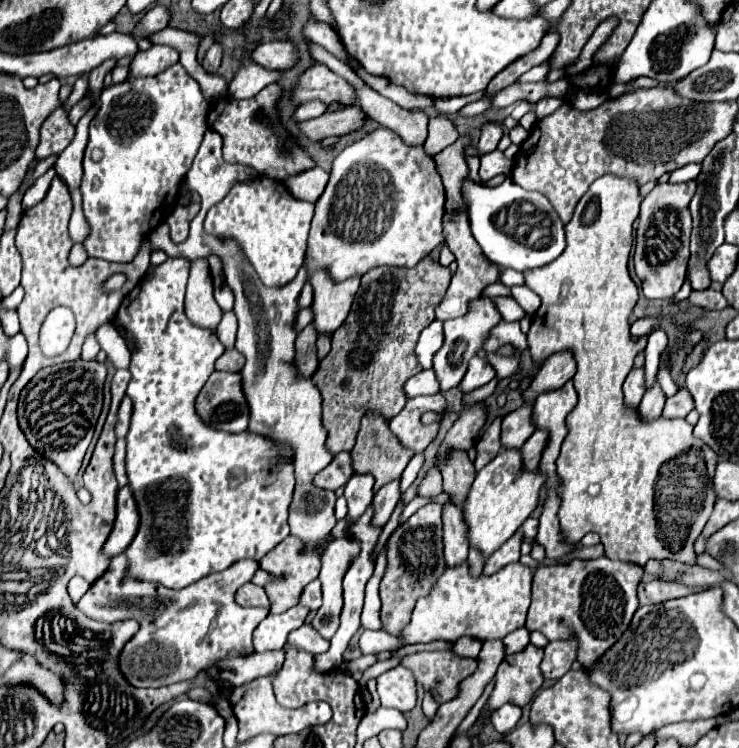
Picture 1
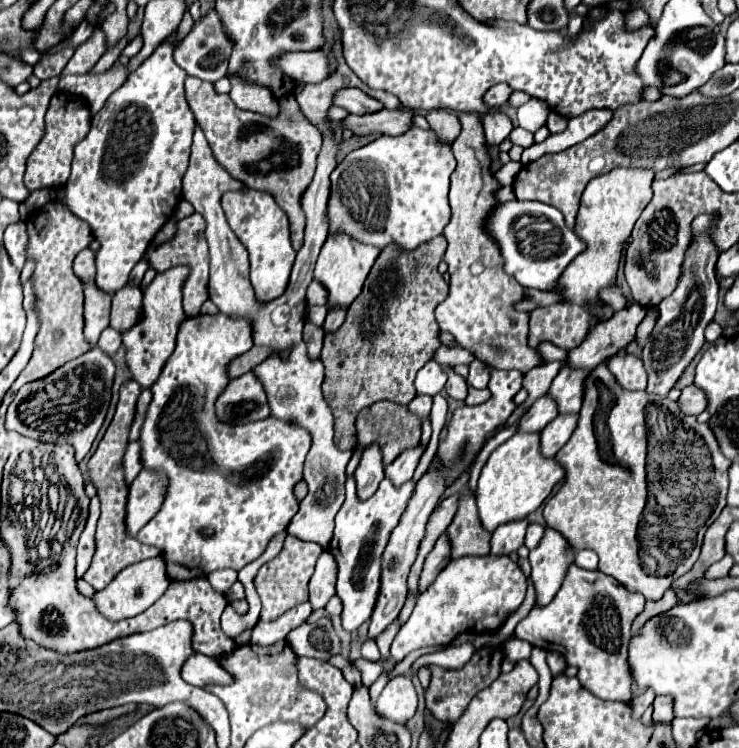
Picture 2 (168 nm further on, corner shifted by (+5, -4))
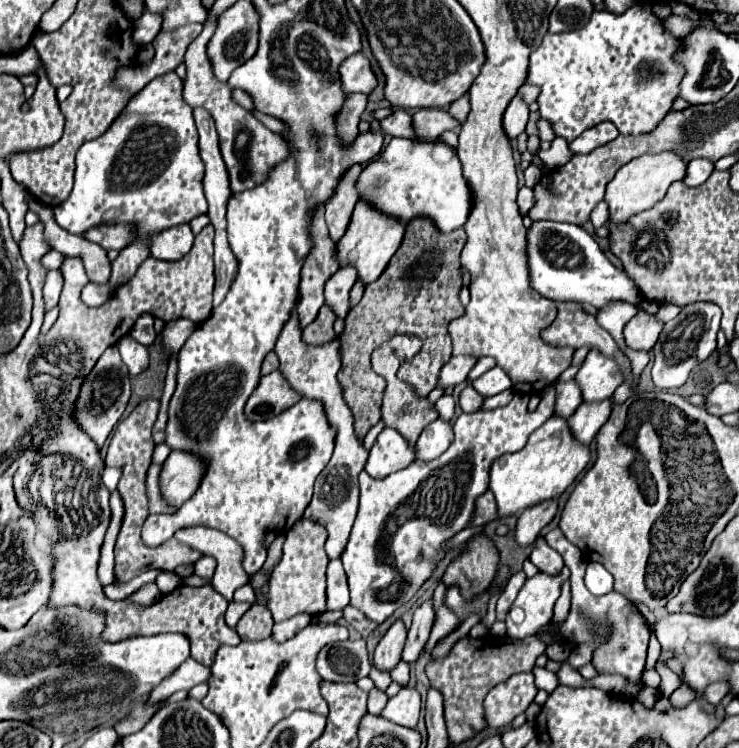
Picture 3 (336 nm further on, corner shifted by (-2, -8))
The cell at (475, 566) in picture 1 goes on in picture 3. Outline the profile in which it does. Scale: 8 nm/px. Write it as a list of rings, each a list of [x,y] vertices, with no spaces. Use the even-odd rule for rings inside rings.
[[[477,536],[469,544],[469,550],[449,564],[443,584],[445,588],[459,584],[459,592],[463,592],[463,596],[477,596],[483,592],[483,588],[489,588],[491,580],[495,578],[497,562],[499,552],[493,542],[485,536]]]

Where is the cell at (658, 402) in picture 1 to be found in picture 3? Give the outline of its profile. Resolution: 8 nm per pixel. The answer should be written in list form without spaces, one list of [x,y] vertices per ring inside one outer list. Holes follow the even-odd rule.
[[[695,302],[681,310],[677,318],[665,324],[657,344],[653,346],[655,364],[651,370],[653,384],[661,390],[679,388],[685,384],[689,372],[717,350],[717,332],[721,322],[721,308],[711,302]]]

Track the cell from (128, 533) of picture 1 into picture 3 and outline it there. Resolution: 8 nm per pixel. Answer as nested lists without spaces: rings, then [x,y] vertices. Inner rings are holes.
[[[171,452],[163,464],[161,472],[161,490],[169,504],[181,506],[187,502],[195,488],[203,480],[203,460],[191,456],[191,452]]]

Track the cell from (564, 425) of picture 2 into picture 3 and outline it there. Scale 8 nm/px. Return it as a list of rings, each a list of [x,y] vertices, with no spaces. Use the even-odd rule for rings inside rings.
[[[605,398],[601,402],[583,402],[573,416],[569,418],[569,426],[573,436],[583,442],[589,444],[595,434],[599,432],[599,428],[607,422],[609,414],[611,414],[611,398]]]

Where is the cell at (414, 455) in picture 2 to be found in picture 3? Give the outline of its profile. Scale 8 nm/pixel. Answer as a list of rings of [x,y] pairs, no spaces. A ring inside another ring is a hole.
[[[441,418],[433,420],[419,436],[417,440],[417,458],[419,460],[433,460],[439,454],[443,454],[443,450],[447,450],[447,446],[453,440],[453,428],[451,422],[445,422]]]

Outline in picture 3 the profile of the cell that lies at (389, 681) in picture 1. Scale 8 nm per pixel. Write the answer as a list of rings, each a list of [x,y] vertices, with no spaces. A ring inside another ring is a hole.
[[[403,688],[399,690],[397,696],[393,696],[381,716],[393,724],[405,726],[405,728],[415,728],[421,712],[421,696],[415,688]]]

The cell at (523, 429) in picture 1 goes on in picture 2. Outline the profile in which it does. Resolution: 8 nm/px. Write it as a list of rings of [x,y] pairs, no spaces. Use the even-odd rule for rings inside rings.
[[[542,396],[538,398],[528,410],[526,414],[520,418],[518,422],[518,430],[520,434],[534,434],[540,432],[548,422],[552,422],[558,416],[558,408],[556,402],[550,396]]]

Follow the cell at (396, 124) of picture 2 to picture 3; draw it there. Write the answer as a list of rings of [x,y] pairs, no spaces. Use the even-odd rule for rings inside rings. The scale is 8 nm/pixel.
[[[427,108],[427,110],[419,110],[417,114],[413,114],[413,128],[419,136],[425,136],[425,138],[437,138],[445,130],[455,130],[457,126],[459,122],[451,118],[445,108],[439,108],[439,110]]]

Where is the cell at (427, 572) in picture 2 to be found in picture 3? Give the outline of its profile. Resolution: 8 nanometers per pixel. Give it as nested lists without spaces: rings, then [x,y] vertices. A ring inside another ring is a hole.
[[[431,600],[421,604],[415,610],[413,624],[409,628],[405,650],[403,650],[403,660],[407,664],[413,664],[419,658],[419,654],[421,654],[421,650],[423,650],[427,638],[429,638],[429,632],[431,632],[431,626],[433,626],[433,618],[435,618],[435,614],[433,614],[433,608],[431,608]]]

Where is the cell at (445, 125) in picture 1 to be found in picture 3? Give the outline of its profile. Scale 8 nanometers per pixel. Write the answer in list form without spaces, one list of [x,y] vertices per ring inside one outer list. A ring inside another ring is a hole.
[[[469,94],[467,96],[461,96],[459,100],[455,100],[451,106],[449,106],[449,114],[453,118],[457,118],[459,122],[465,122],[467,114],[469,114]]]

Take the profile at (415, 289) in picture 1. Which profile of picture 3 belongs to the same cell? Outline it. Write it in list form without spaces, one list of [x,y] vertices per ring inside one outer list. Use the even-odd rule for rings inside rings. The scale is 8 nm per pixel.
[[[417,216],[407,224],[405,238],[385,272],[365,286],[361,302],[353,306],[345,318],[345,330],[339,336],[343,358],[339,382],[343,386],[343,398],[355,414],[355,432],[359,438],[365,438],[367,430],[381,418],[381,398],[387,382],[373,372],[369,358],[385,340],[395,334],[417,334],[423,340],[423,348],[413,360],[399,368],[397,378],[415,386],[419,396],[427,396],[437,386],[439,368],[443,368],[451,358],[451,336],[447,332],[447,324],[465,312],[459,300],[459,292],[463,288],[459,256],[465,240],[467,234],[463,228],[445,234],[439,232],[431,220]],[[403,286],[411,286],[411,290],[405,292]]]

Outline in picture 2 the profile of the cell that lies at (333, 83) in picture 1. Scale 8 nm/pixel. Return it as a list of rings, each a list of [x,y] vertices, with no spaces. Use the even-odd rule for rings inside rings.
[[[344,88],[344,90],[336,92],[334,106],[340,106],[340,108],[348,110],[350,114],[372,114],[372,112],[382,110],[382,104],[378,100],[370,98],[360,88]]]

